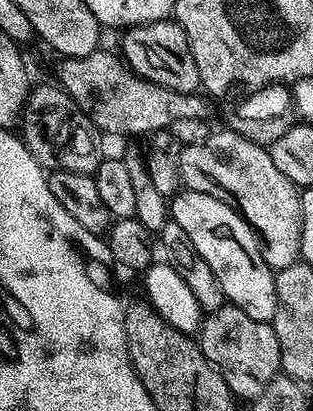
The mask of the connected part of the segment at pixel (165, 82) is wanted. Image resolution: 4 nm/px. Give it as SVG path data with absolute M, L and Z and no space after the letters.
M174 19L154 20L152 24L136 24L122 33L122 59L131 71L154 84L178 92L195 92L200 87L197 62L189 50L189 38Z

